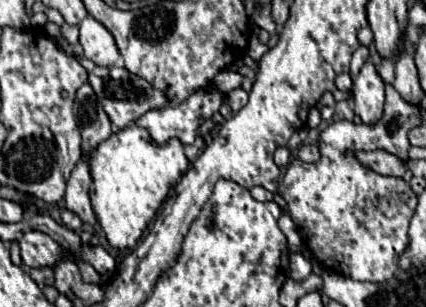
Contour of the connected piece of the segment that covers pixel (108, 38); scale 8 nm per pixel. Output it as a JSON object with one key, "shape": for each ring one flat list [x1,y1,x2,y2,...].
{"shape":[[92,16,80,22,80,44,84,56,92,60,96,66,114,66,120,58,112,34]]}

